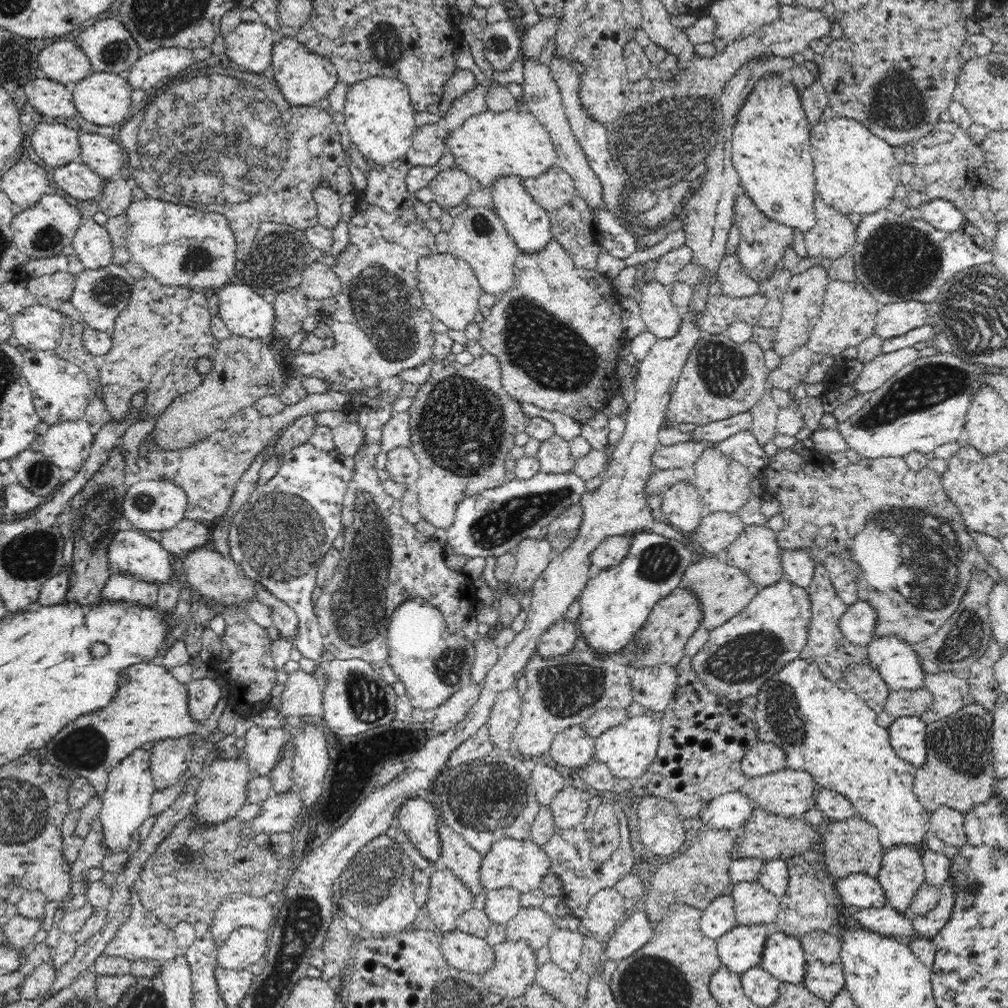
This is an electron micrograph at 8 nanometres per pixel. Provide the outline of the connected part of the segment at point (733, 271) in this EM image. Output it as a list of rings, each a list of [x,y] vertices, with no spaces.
[[[736,251],[722,257],[716,280],[723,285],[724,293],[734,298],[759,294],[760,284],[748,277]]]

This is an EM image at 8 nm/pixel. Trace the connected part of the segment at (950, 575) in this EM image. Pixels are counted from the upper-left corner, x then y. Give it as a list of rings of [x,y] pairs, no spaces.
[[[780,449],[780,452],[773,457],[767,456],[766,469],[761,475],[763,482],[769,482],[768,492],[777,494],[781,502],[780,513],[784,518],[785,525],[778,532],[778,544],[785,550],[806,551],[811,558],[821,564],[829,555],[838,556],[845,565],[846,571],[853,576],[856,592],[859,599],[864,599],[874,605],[879,611],[879,622],[875,634],[884,637],[885,635],[896,635],[904,638],[907,642],[918,644],[933,636],[946,622],[951,614],[956,612],[968,584],[974,578],[976,570],[985,570],[989,562],[978,549],[978,543],[970,535],[970,530],[966,526],[962,515],[958,510],[956,503],[948,497],[944,485],[942,485],[942,475],[934,469],[925,466],[923,469],[914,471],[906,463],[906,456],[902,457],[880,457],[870,458],[861,457],[857,463],[851,463],[843,469],[833,469],[830,465],[830,459],[822,451],[807,451],[805,455],[799,455],[790,449]]]

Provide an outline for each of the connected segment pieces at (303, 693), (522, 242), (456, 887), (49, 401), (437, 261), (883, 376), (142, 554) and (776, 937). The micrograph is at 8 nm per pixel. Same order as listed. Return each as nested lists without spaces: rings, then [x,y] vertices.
[[[299,669],[290,673],[290,678],[282,692],[282,711],[278,718],[283,723],[284,716],[320,716],[324,714],[325,685],[312,673]]]
[[[518,177],[499,179],[490,190],[494,196],[493,208],[521,252],[530,256],[544,252],[544,248],[550,244],[550,240],[554,239],[551,232],[549,212],[530,197],[530,194],[526,192],[522,185],[522,180]]]
[[[430,870],[430,890],[423,912],[431,927],[441,934],[454,932],[456,921],[474,904],[474,895],[450,870]]]
[[[55,349],[49,351],[22,350],[24,361],[22,376],[29,384],[33,403],[42,422],[48,425],[78,420],[84,416],[94,397],[95,386],[89,376],[75,364],[62,360]]]
[[[432,254],[418,260],[419,291],[423,302],[434,318],[443,322],[449,330],[464,332],[471,322],[480,314],[479,298],[483,289],[472,267],[465,261],[446,254]]]
[[[911,345],[890,354],[880,354],[864,365],[864,370],[856,376],[851,385],[857,395],[869,396],[903,366],[910,364],[918,357],[918,351]]]
[[[118,529],[107,550],[112,572],[128,573],[160,585],[170,578],[170,554],[159,542],[138,529]]]
[[[775,931],[770,934],[759,964],[782,983],[803,983],[808,958],[801,939]]]

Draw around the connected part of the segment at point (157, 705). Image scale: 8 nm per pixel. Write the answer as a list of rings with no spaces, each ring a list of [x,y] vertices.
[[[159,662],[138,664],[128,670],[132,682],[126,684],[106,709],[68,724],[46,744],[45,758],[57,768],[78,773],[103,793],[116,764],[144,744],[166,738],[200,735],[204,721],[194,719],[189,708],[189,690]]]

